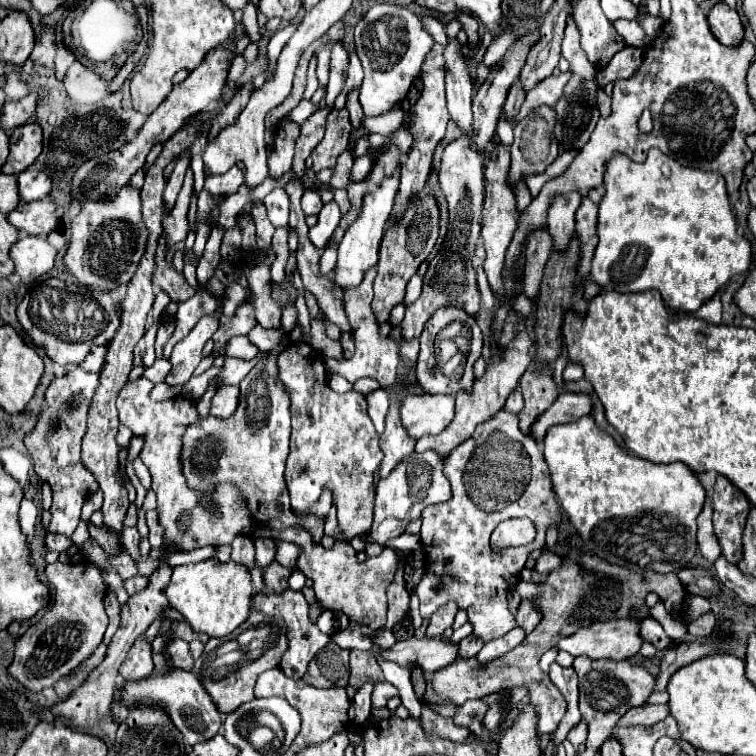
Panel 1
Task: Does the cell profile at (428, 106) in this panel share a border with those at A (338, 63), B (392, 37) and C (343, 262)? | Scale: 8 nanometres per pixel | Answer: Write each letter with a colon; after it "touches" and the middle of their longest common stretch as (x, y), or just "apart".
A: apart
B: touches (424, 59)
C: touches (373, 189)

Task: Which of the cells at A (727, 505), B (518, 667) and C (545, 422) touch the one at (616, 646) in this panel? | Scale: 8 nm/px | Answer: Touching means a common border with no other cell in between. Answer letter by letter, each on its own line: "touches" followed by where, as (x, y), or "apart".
A: apart
B: touches (589, 625)
C: apart

